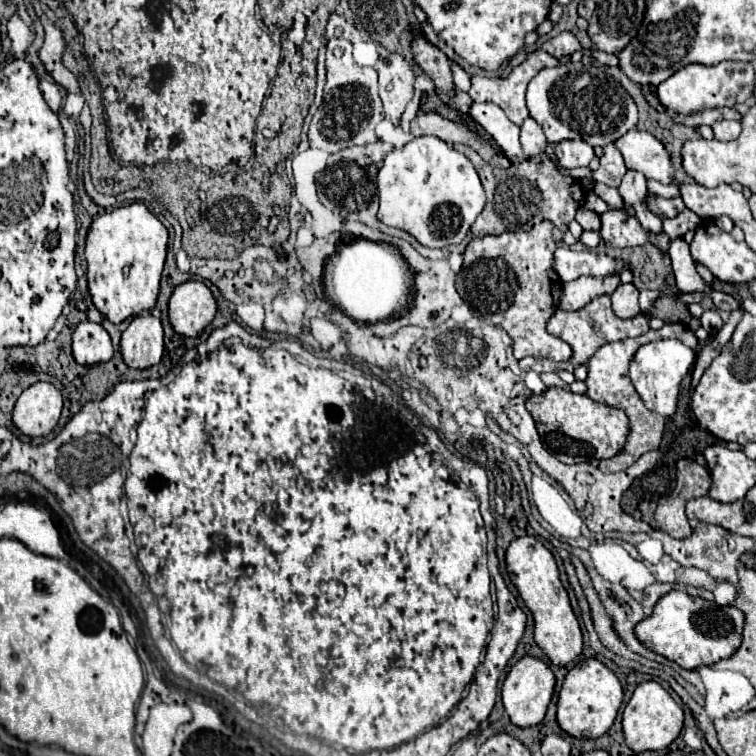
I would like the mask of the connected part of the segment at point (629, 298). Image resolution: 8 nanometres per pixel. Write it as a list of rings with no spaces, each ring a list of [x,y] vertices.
[[[620,284],[612,294],[612,308],[618,318],[634,318],[642,310],[638,306],[638,288],[634,284]]]

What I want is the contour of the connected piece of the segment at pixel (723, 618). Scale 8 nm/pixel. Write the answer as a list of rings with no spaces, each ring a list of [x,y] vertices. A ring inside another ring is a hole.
[[[680,590],[664,594],[650,616],[634,626],[636,638],[652,652],[676,662],[682,668],[694,670],[698,666],[714,664],[728,658],[742,640],[742,612],[736,606],[718,606],[704,598],[694,598]]]

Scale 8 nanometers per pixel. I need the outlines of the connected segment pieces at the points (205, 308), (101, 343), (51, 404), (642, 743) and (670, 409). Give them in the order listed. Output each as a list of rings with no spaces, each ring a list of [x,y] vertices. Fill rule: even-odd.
[[[190,280],[174,288],[168,300],[168,318],[176,334],[202,336],[216,316],[216,300],[208,286],[200,280]]]
[[[80,322],[72,334],[72,356],[82,366],[108,362],[114,354],[108,332],[96,322]]]
[[[36,382],[26,388],[16,400],[12,422],[14,426],[30,436],[40,438],[48,436],[58,424],[62,412],[62,394],[50,382]]]
[[[654,680],[642,682],[642,684],[636,686],[636,690],[634,690],[630,702],[626,704],[624,714],[622,714],[624,740],[634,752],[662,750],[676,740],[676,736],[682,730],[682,722],[684,722],[684,712],[672,700],[672,696]]]
[[[674,338],[648,342],[648,344],[640,346],[630,362],[630,380],[632,380],[638,396],[642,398],[644,406],[658,412],[660,416],[666,416],[666,418],[672,416],[676,412],[680,382],[690,372],[694,358],[696,358],[694,350]]]

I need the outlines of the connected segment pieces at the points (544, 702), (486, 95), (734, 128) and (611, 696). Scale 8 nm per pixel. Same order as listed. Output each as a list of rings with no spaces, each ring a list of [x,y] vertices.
[[[524,656],[522,660],[518,660],[502,682],[502,704],[504,704],[504,710],[510,716],[512,724],[516,724],[520,728],[530,728],[530,726],[540,724],[546,714],[546,708],[552,700],[554,684],[556,684],[556,680],[554,680],[554,674],[548,664],[544,664],[542,660],[532,658],[532,656]]]
[[[536,50],[536,52],[530,52],[528,58],[518,64],[510,74],[508,78],[498,78],[498,76],[478,76],[478,74],[472,74],[470,80],[472,80],[472,86],[470,86],[470,98],[474,102],[494,102],[498,104],[506,116],[514,122],[514,124],[522,124],[526,118],[528,118],[528,110],[526,110],[526,102],[524,102],[524,94],[526,94],[526,86],[528,82],[546,66],[556,66],[556,64],[564,64],[568,58],[562,58],[562,60],[556,60],[554,56],[550,56],[548,52],[544,50]]]
[[[734,120],[716,122],[712,128],[714,128],[714,136],[718,140],[736,140],[740,136],[740,132],[742,132],[742,124],[734,122]]]
[[[586,658],[568,670],[558,696],[558,726],[574,738],[598,738],[610,730],[622,704],[622,684],[616,674],[596,658]]]

